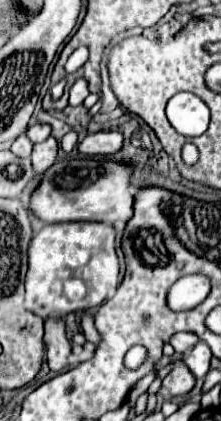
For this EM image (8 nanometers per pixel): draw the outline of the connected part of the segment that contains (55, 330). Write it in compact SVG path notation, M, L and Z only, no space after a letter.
M64 321L62 323L46 323L46 333L44 333L44 343L48 347L46 359L48 359L48 367L52 371L62 371L68 367L68 357L72 353L72 343L66 339L64 333Z

